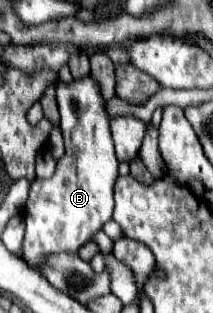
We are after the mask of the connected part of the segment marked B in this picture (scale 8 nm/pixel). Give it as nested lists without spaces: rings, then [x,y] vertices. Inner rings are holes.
[[[93,78],[73,80],[65,86],[57,82],[57,104],[61,112],[61,132],[65,138],[65,154],[57,160],[55,174],[45,180],[35,180],[25,204],[25,238],[21,256],[39,270],[51,254],[77,254],[79,248],[101,232],[103,224],[113,216],[113,184],[119,176],[105,100],[97,94]]]

